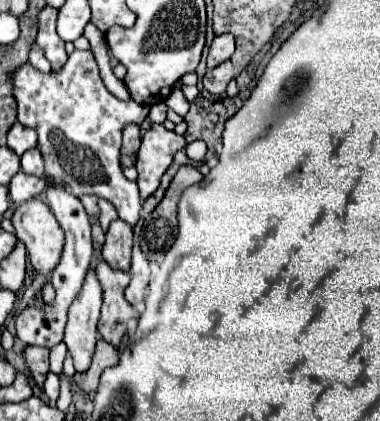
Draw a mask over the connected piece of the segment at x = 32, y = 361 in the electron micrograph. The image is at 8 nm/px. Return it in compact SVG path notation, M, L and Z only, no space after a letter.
M26 346L24 348L24 362L26 362L36 386L42 388L46 374L48 374L48 350L40 348L40 346Z

